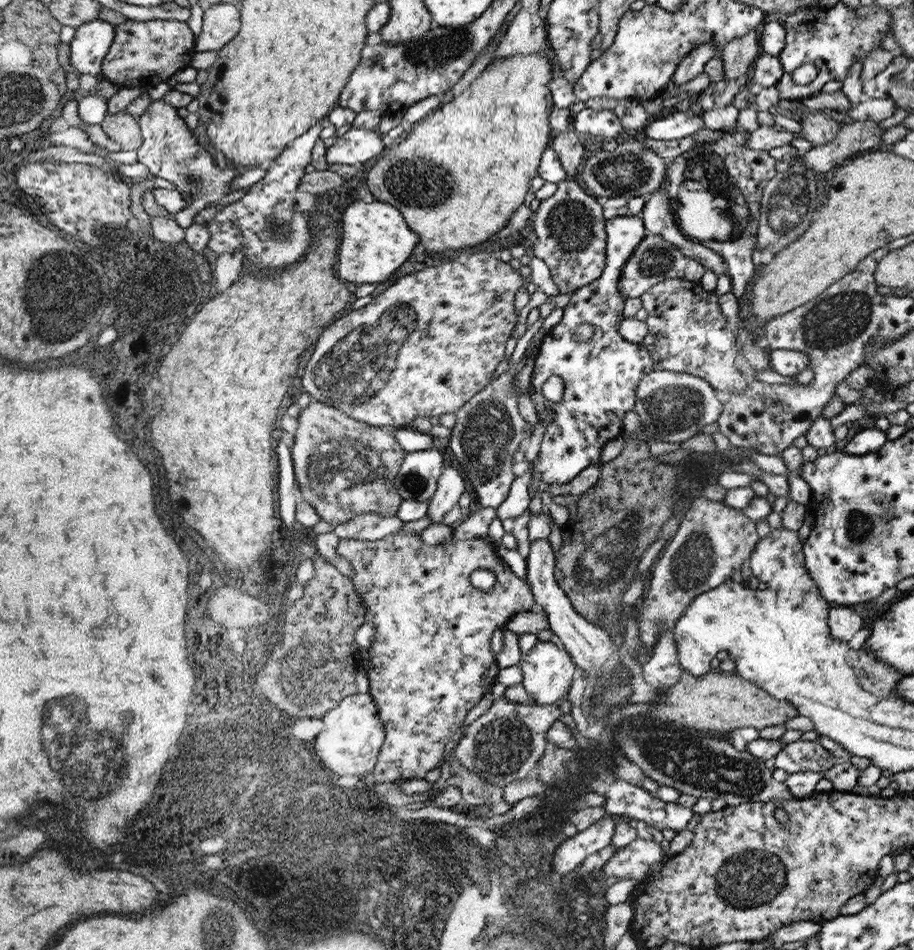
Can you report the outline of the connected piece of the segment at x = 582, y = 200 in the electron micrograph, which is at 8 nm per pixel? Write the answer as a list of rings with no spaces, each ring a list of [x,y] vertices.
[[[564,180],[557,184],[552,196],[541,201],[533,215],[538,244],[534,244],[532,252],[535,258],[546,263],[560,293],[573,293],[601,275],[605,267],[607,234],[602,205],[597,197],[586,193],[576,180]]]

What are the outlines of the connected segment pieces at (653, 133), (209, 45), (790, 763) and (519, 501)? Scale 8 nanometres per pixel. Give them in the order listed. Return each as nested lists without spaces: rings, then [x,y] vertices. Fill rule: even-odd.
[[[671,110],[664,117],[650,121],[643,130],[648,139],[654,140],[680,140],[693,135],[694,132],[705,128],[703,114],[688,113]]]
[[[233,3],[205,5],[203,29],[196,38],[196,52],[220,50],[232,40],[241,27],[241,12]]]
[[[801,739],[785,746],[774,758],[774,766],[789,775],[797,772],[822,772],[836,764],[836,757],[821,744]]]
[[[532,467],[528,468],[525,474],[516,477],[514,484],[512,484],[512,490],[509,490],[506,500],[495,508],[495,516],[502,521],[506,521],[508,518],[518,518],[521,514],[524,514],[530,504],[530,491],[528,491],[528,485],[533,472]]]

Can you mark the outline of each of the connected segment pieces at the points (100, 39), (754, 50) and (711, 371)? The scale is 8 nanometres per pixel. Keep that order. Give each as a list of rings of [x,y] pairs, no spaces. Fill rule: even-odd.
[[[96,19],[75,29],[70,45],[70,64],[80,75],[99,76],[103,60],[115,40],[116,27],[107,21]]]
[[[763,23],[755,26],[748,34],[731,40],[722,51],[721,59],[725,79],[736,79],[752,70],[755,58],[761,54],[759,34]]]
[[[666,279],[660,288],[654,289],[644,297],[643,307],[649,311],[646,318],[650,334],[642,344],[653,357],[655,367],[653,370],[666,370],[670,372],[685,372],[692,376],[699,376],[712,385],[712,389],[738,395],[744,393],[749,387],[748,380],[742,372],[736,369],[737,335],[728,324],[727,318],[721,313],[719,296],[715,291],[706,292],[700,281],[684,279]]]

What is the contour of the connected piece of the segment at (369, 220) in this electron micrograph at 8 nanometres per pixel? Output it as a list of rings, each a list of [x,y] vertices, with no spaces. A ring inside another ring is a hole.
[[[354,202],[341,214],[340,276],[344,281],[376,284],[390,278],[412,254],[418,244],[418,232],[404,222],[401,209],[387,202]]]

